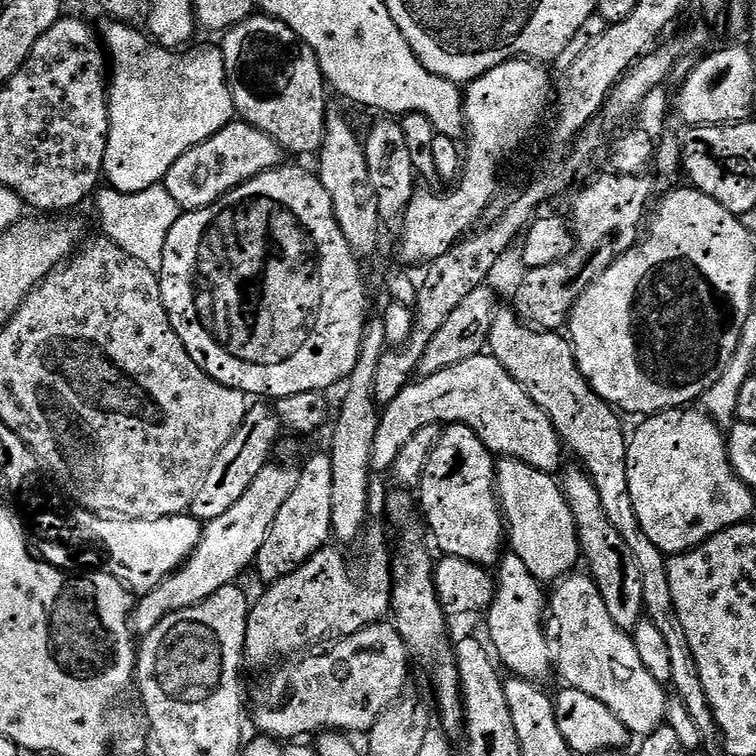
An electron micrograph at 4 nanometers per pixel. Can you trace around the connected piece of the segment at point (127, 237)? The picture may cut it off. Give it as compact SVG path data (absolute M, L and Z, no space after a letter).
M162 184L132 194L104 191L99 191L96 196L103 233L122 247L126 254L130 254L130 258L142 262L142 266L153 270L160 269L162 250L166 250L166 238L174 222L182 215L182 209Z

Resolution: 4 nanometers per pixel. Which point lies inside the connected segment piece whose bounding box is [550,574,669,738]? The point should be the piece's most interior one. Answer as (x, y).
(595, 656)

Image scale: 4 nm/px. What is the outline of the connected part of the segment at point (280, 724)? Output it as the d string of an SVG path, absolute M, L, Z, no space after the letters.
M391 623L372 624L358 634L337 639L332 646L329 652L304 654L275 669L272 681L257 694L256 705L250 708L257 733L277 742L296 742L325 730L367 734L376 719L405 695L410 657Z

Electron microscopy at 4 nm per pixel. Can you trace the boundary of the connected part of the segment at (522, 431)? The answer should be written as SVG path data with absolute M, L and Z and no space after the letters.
M490 354L466 358L466 362L458 362L446 370L438 370L438 374L413 379L404 387L402 394L394 398L394 402L383 405L378 430L374 434L371 471L387 473L392 467L398 450L402 450L402 446L406 446L406 442L410 442L410 438L414 438L414 434L422 430L422 426L431 424L437 426L465 424L470 430L474 430L474 434L478 434L478 438L487 446L489 452L497 457L517 460L539 472L556 474L561 471L562 445L550 418L528 397L522 385Z

